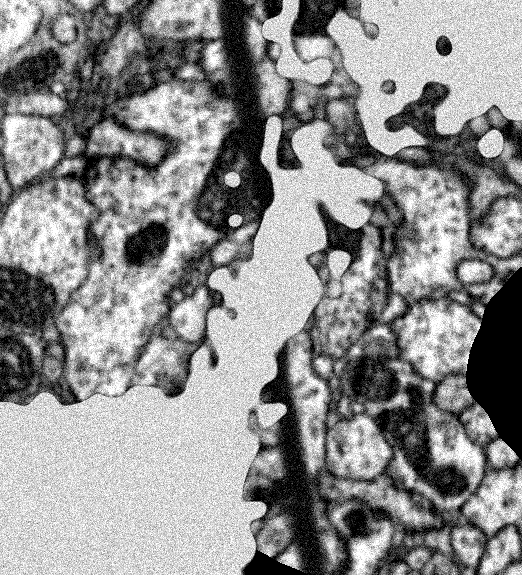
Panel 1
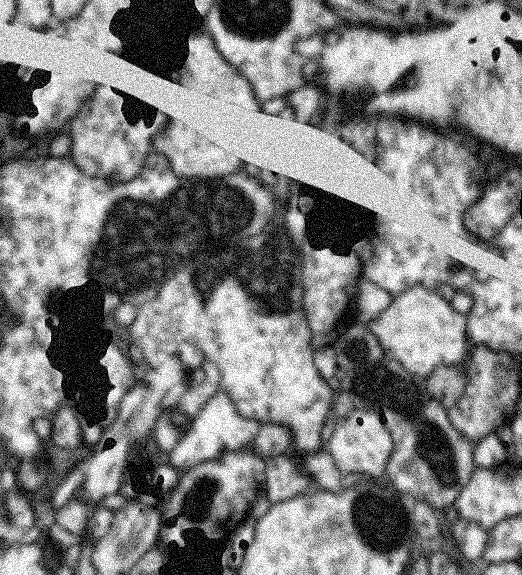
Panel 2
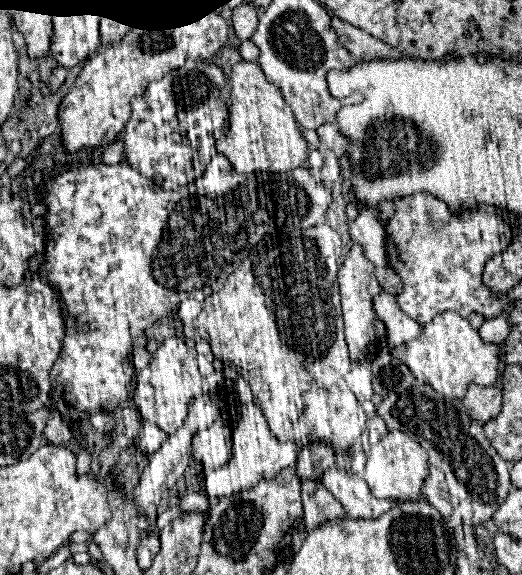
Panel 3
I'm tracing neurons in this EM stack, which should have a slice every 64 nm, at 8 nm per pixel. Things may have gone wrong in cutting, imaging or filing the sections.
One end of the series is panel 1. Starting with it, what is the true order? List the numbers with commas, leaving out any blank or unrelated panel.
1, 2, 3

